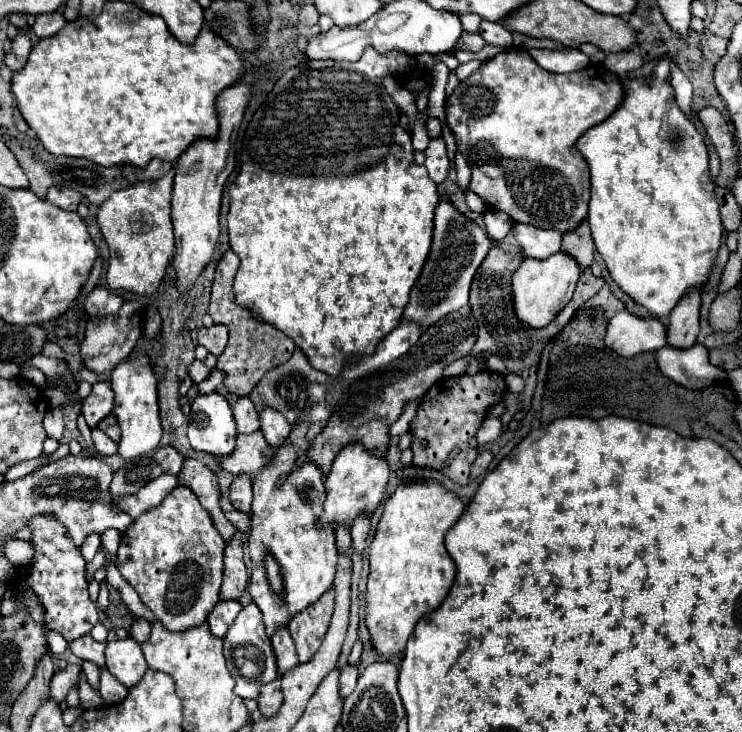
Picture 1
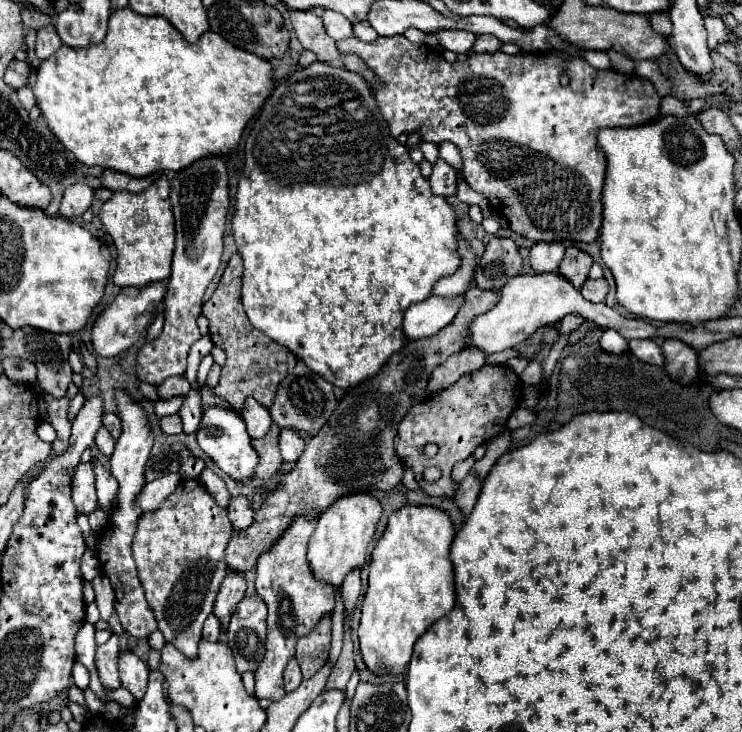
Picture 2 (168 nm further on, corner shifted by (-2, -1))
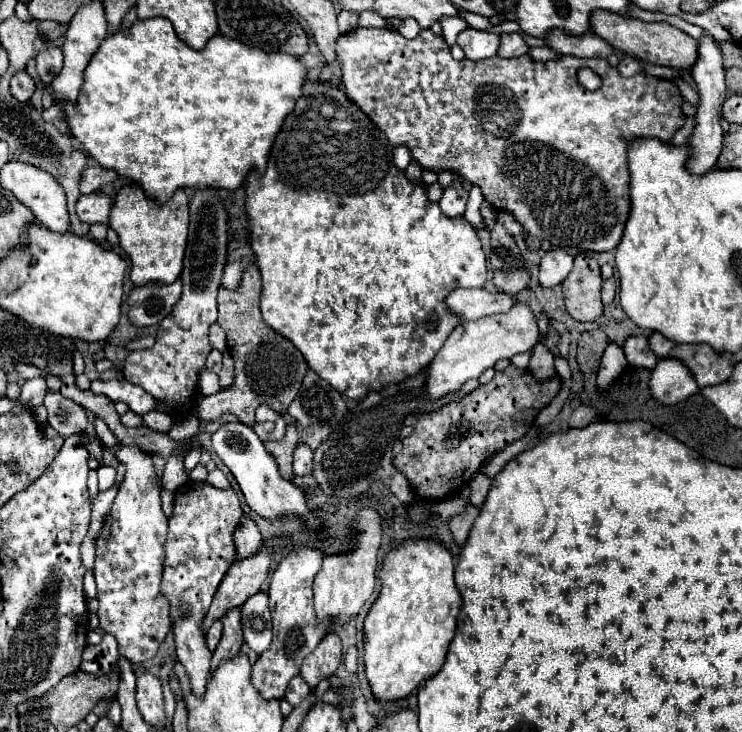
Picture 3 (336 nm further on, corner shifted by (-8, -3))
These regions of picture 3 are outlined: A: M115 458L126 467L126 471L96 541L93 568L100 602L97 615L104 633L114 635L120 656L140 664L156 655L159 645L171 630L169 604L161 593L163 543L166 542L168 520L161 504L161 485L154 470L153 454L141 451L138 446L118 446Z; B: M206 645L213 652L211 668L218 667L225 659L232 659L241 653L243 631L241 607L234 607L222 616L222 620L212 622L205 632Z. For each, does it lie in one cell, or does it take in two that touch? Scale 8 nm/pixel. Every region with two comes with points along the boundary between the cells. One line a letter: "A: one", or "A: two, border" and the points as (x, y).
A: one
B: two, border (222, 620), (221, 637), (212, 651)

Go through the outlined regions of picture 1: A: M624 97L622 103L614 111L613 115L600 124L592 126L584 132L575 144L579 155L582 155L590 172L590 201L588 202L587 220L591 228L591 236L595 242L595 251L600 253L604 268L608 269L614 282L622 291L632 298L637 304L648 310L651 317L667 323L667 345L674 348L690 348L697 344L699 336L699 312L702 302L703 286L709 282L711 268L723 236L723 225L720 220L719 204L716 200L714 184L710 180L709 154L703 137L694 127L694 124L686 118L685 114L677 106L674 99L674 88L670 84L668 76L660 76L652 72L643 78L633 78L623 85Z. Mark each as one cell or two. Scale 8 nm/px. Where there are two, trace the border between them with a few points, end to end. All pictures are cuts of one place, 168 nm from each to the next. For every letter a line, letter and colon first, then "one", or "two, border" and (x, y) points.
A: two, border (702, 286), (691, 287), (670, 310), (666, 321)

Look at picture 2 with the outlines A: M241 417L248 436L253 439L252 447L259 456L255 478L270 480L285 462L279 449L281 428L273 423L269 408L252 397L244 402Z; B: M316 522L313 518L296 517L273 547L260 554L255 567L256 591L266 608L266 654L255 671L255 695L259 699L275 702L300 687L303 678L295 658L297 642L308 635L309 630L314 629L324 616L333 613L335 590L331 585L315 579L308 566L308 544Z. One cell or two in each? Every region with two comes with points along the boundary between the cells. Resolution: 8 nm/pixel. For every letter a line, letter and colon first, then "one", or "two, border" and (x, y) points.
A: two, border (273, 423), (263, 437), (253, 439)
B: two, border (294, 658), (283, 668), (282, 684), (286, 693)

